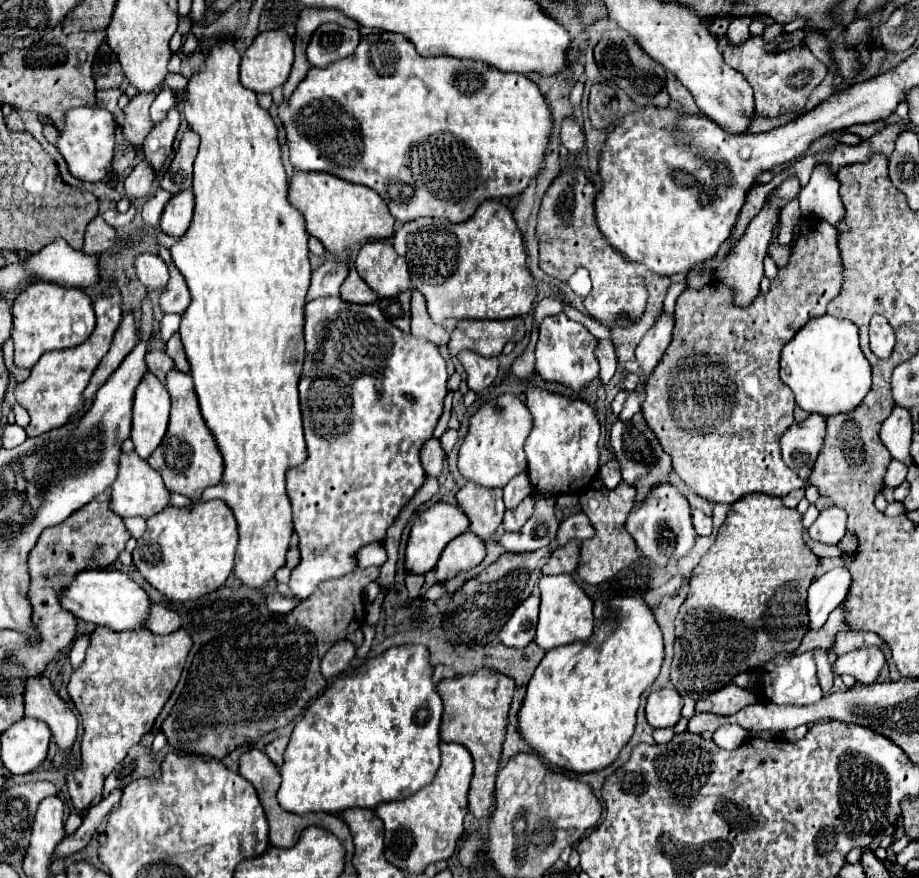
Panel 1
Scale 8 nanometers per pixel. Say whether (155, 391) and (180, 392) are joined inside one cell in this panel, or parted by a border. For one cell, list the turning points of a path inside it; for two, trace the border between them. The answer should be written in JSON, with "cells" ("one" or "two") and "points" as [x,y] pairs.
{"cells":"two","points":[[148,460],[155,451],[155,448],[158,448],[158,445],[162,442],[168,428],[171,397],[165,384]]}

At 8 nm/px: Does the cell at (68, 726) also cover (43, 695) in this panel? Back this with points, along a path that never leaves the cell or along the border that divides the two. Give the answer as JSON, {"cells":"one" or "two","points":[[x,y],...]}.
{"cells":"one","points":[[49,708]]}

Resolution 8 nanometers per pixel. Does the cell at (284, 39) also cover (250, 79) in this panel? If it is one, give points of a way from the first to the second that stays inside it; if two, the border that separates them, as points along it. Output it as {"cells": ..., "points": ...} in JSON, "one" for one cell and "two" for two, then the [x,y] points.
{"cells":"one","points":[[271,62]]}

